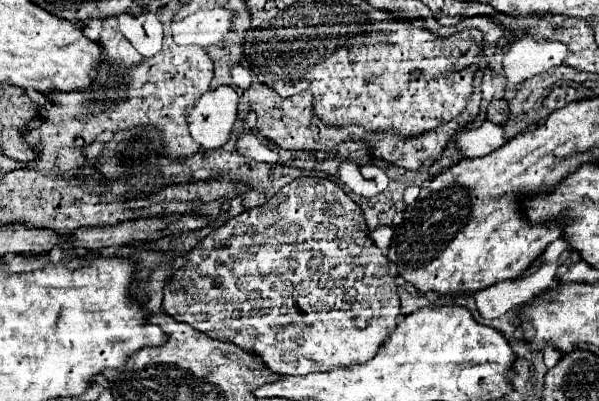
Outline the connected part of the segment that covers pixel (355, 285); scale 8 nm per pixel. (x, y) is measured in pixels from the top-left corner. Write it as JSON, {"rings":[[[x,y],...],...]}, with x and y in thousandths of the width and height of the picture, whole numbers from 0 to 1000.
{"rings":[[[503,441],[503,446],[492,446],[489,456],[476,461],[459,491],[452,491],[436,516],[426,516],[419,526],[409,526],[409,531],[382,546],[369,566],[356,571],[342,596],[336,596],[309,636],[306,666],[295,671],[292,686],[282,696],[282,706],[275,711],[275,721],[272,721],[272,731],[275,731],[272,776],[279,786],[285,786],[292,800],[312,805],[352,845],[389,855],[389,860],[402,865],[406,875],[432,890],[436,905],[452,930],[462,930],[472,940],[513,935],[513,930],[546,925],[546,920],[559,920],[559,915],[579,915],[579,910],[593,910],[593,905],[609,905],[619,890],[626,890],[636,855],[653,835],[653,825],[663,810],[663,791],[666,791],[669,766],[666,766],[663,706],[659,706],[659,691],[649,686],[649,661],[653,656],[646,651],[646,641],[623,611],[623,601],[616,591],[616,566],[613,566],[609,541],[606,541],[606,526],[593,501],[553,446]]]}

